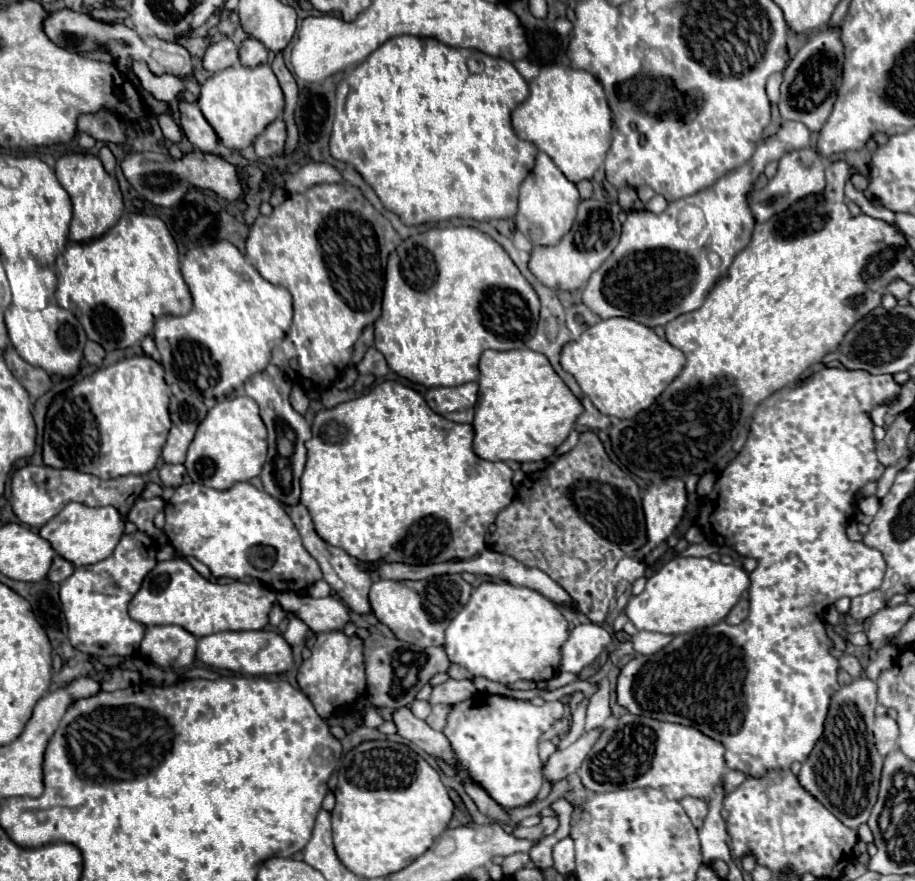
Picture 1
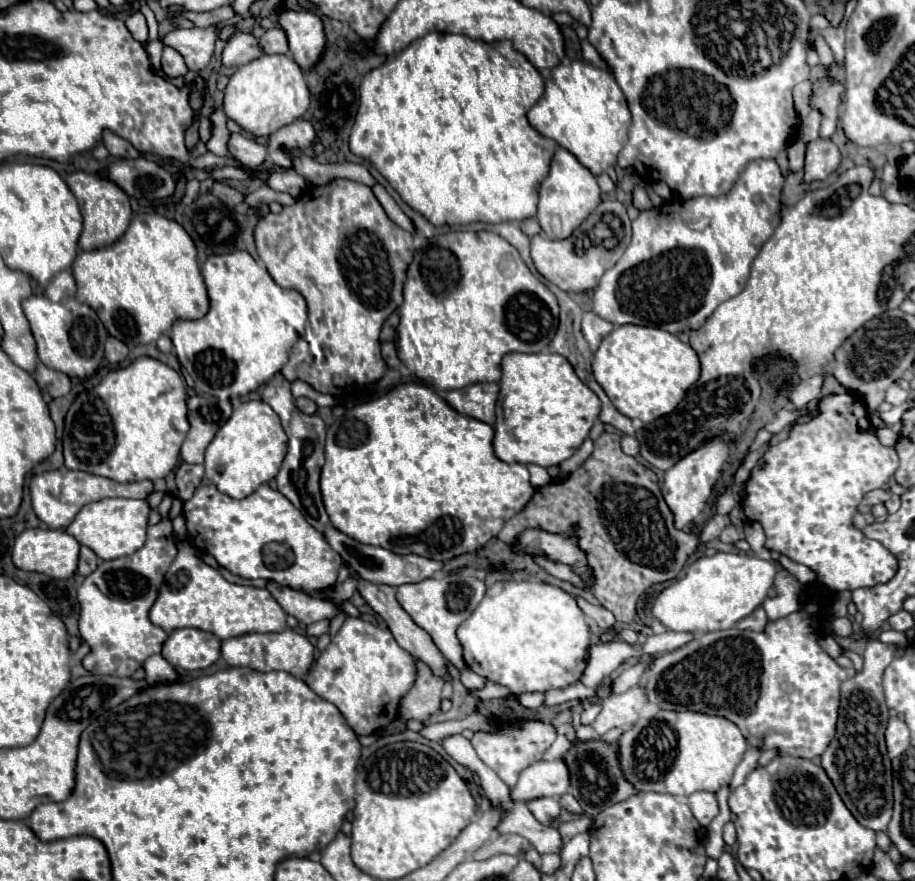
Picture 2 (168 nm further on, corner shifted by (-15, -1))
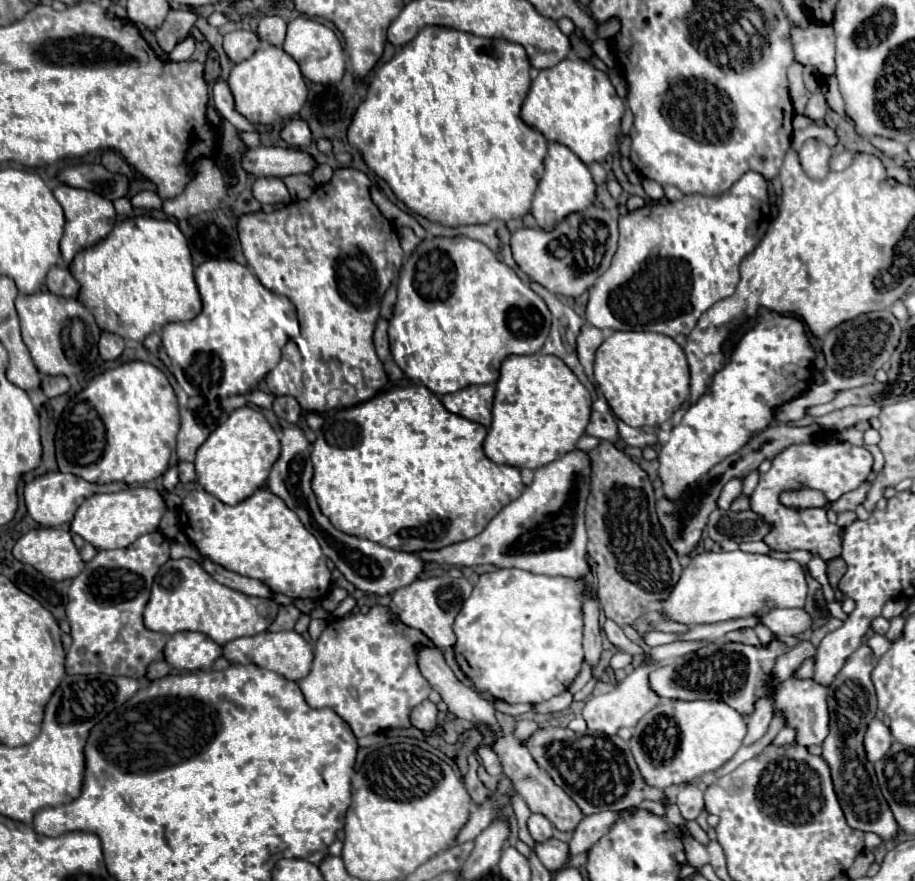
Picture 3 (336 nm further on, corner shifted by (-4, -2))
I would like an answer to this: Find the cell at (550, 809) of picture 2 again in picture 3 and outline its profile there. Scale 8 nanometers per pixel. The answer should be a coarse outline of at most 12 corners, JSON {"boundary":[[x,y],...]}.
{"boundary":[[530,814],[528,830],[542,842],[552,836],[552,824],[544,814]]}

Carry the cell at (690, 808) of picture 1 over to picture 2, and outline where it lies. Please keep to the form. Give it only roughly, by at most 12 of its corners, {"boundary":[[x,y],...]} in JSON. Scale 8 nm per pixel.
{"boundary":[[697,791],[677,797],[707,827],[719,813],[715,793]]}

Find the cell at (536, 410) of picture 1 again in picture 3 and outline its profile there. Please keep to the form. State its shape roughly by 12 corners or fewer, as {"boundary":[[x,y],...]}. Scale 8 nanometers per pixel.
{"boundary":[[546,354],[500,366],[483,449],[540,468],[576,448],[590,392]]}

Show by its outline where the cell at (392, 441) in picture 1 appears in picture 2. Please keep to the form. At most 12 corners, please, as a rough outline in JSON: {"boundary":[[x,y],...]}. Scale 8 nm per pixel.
{"boundary":[[423,383],[327,429],[359,543],[449,561],[535,493]]}

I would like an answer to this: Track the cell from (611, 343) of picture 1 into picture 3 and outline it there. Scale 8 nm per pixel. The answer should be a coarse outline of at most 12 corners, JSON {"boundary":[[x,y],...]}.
{"boundary":[[612,332],[594,378],[628,426],[662,426],[690,394],[684,350]]}

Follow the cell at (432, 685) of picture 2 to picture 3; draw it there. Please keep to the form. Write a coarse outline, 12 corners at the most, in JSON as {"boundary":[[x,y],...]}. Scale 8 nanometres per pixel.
{"boundary":[[420,702],[410,710],[410,724],[434,732],[436,704]]}

